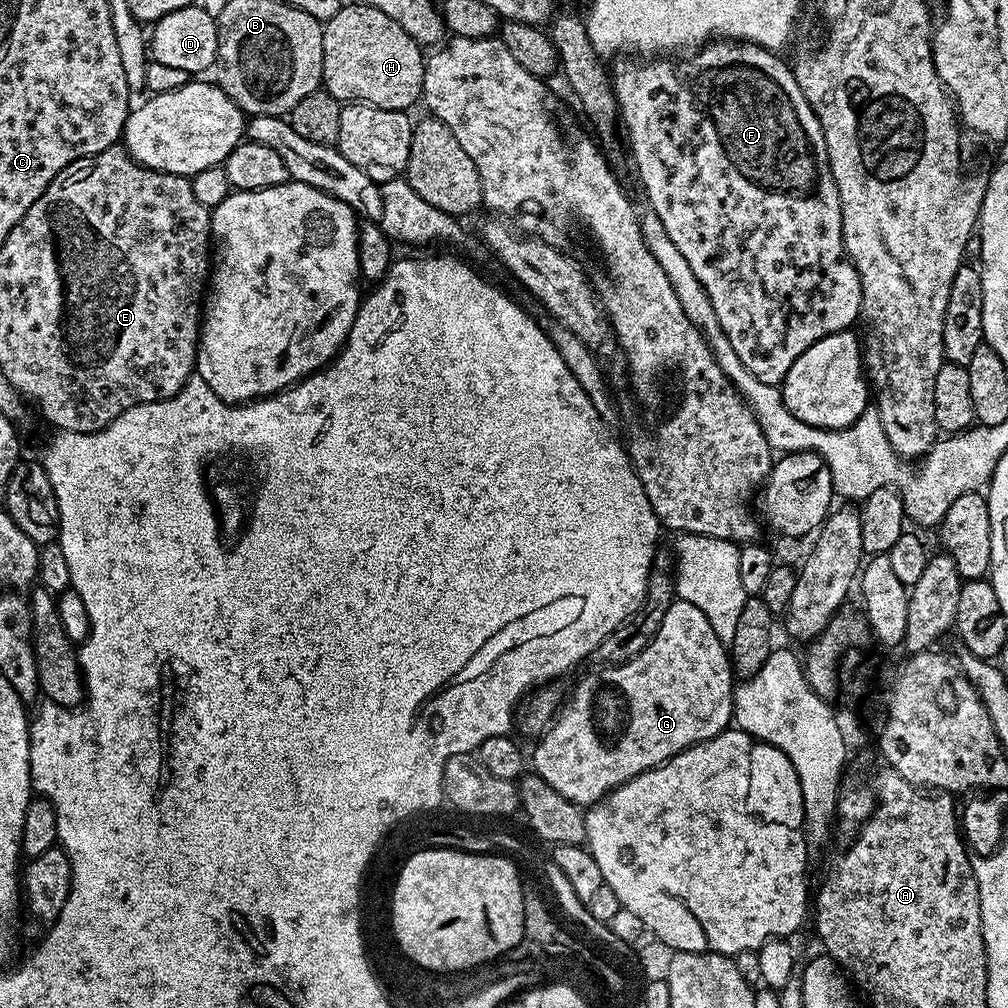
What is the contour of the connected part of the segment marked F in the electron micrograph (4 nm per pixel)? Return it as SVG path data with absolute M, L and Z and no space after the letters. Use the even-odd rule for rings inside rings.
M716 38L703 45L699 50L693 51L689 56L692 56L689 60L680 60L677 64L672 61L675 60L672 58L652 58L649 59L652 60L649 64L626 65L617 76L614 76L614 93L616 96L618 116L622 121L622 128L624 126L625 130L628 131L628 144L632 147L632 160L636 163L636 172L640 175L640 184L644 187L645 194L648 195L648 204L652 207L649 208L651 215L656 216L658 222L662 222L662 230L666 230L670 242L674 242L674 246L678 246L678 251L682 253L682 258L686 258L686 263L690 265L690 270L694 274L694 278L698 278L698 282L706 290L706 294L710 298L710 306L714 306L714 314L718 318L718 322L722 326L722 330L726 334L730 346L734 346L734 354L738 354L742 366L746 366L746 370L750 370L750 374L754 374L754 378L758 378L758 382L766 382L767 384L780 386L783 385L790 366L794 366L796 359L810 346L814 346L814 342L818 342L822 338L826 338L835 332L843 332L851 329L853 327L852 323L855 325L860 318L860 308L862 307L860 275L857 274L856 267L852 264L852 259L850 259L848 251L844 248L844 239L842 238L842 206L838 198L838 186L834 182L832 171L828 165L826 138L822 134L822 126L818 122L818 118L814 114L810 102L806 102L806 98L798 86L795 71L793 71L789 65L787 68L787 66L776 57L779 55L777 55L773 49L763 48L757 44L746 44L743 40Z

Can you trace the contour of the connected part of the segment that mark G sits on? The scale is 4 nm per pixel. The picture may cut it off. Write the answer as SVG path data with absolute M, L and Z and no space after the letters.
M673 599L662 626L634 659L601 667L601 672L592 672L577 682L572 697L567 697L543 736L535 741L536 749L530 752L531 771L550 782L562 798L591 806L619 784L725 731L734 720L734 669L720 634L698 606L688 600Z

